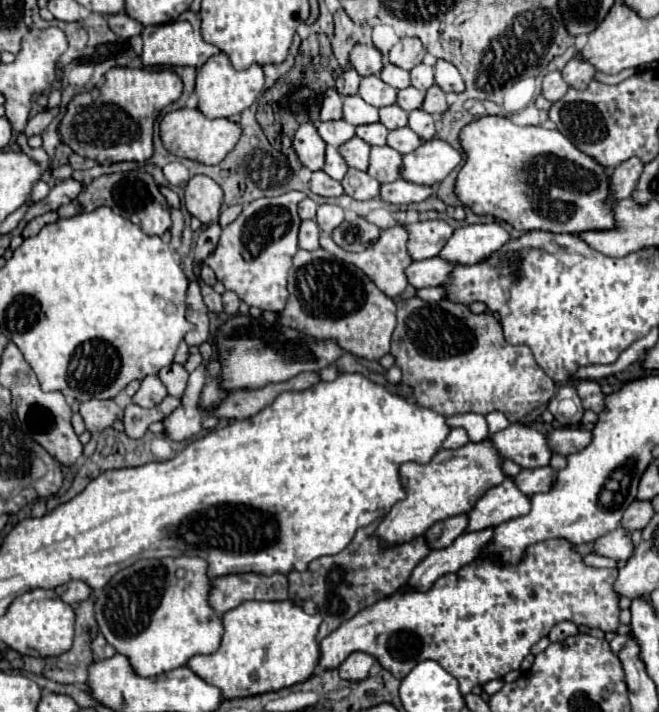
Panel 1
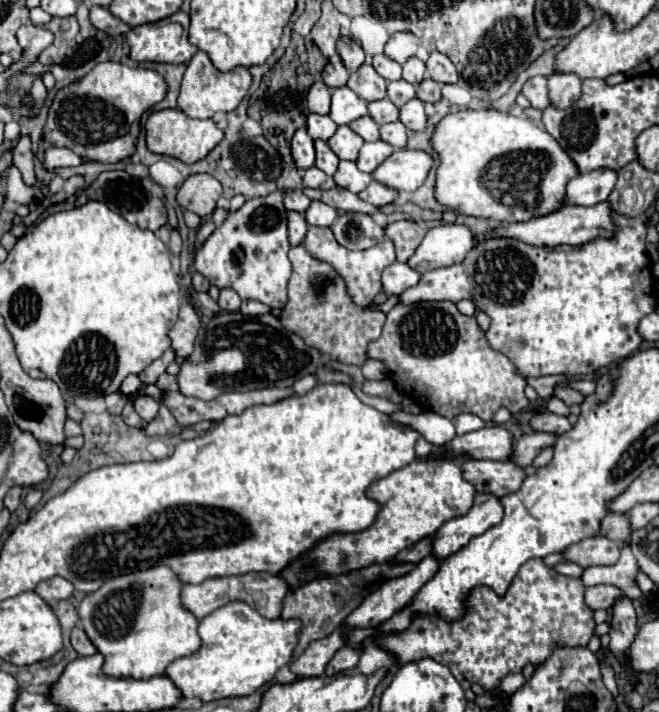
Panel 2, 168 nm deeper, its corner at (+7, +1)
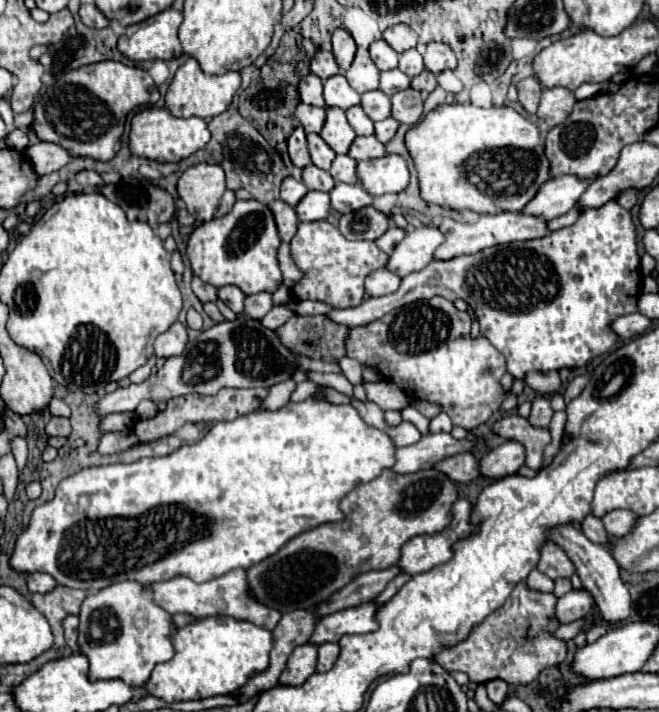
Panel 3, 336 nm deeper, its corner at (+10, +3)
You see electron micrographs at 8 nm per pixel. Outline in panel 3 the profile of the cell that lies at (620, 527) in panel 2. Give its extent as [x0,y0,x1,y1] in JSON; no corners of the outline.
[581,515,609,545]

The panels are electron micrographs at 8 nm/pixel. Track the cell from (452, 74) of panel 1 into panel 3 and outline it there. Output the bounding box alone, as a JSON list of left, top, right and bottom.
[423,43,457,75]

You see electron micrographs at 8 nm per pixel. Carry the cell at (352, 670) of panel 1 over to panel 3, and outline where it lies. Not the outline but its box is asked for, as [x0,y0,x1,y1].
[317,643,339,671]

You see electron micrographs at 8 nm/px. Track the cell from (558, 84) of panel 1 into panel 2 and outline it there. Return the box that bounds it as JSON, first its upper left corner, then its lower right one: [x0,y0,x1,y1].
[522,77,550,109]

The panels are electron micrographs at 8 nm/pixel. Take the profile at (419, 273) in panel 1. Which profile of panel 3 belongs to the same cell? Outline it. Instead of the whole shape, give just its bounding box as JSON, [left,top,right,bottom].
[365,267,401,297]

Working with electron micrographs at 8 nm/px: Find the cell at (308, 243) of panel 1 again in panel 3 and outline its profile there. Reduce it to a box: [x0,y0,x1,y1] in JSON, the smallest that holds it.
[271,199,297,243]

